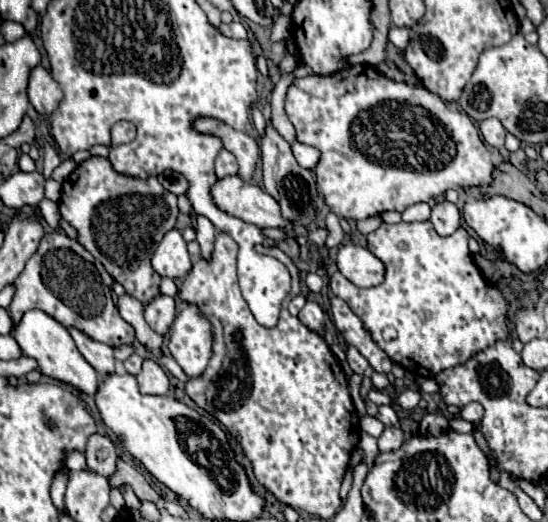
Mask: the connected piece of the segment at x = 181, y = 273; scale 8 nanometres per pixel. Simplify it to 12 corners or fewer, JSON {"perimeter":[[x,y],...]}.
{"perimeter":[[177,229],[165,233],[151,257],[169,279],[191,271],[187,243]]}

